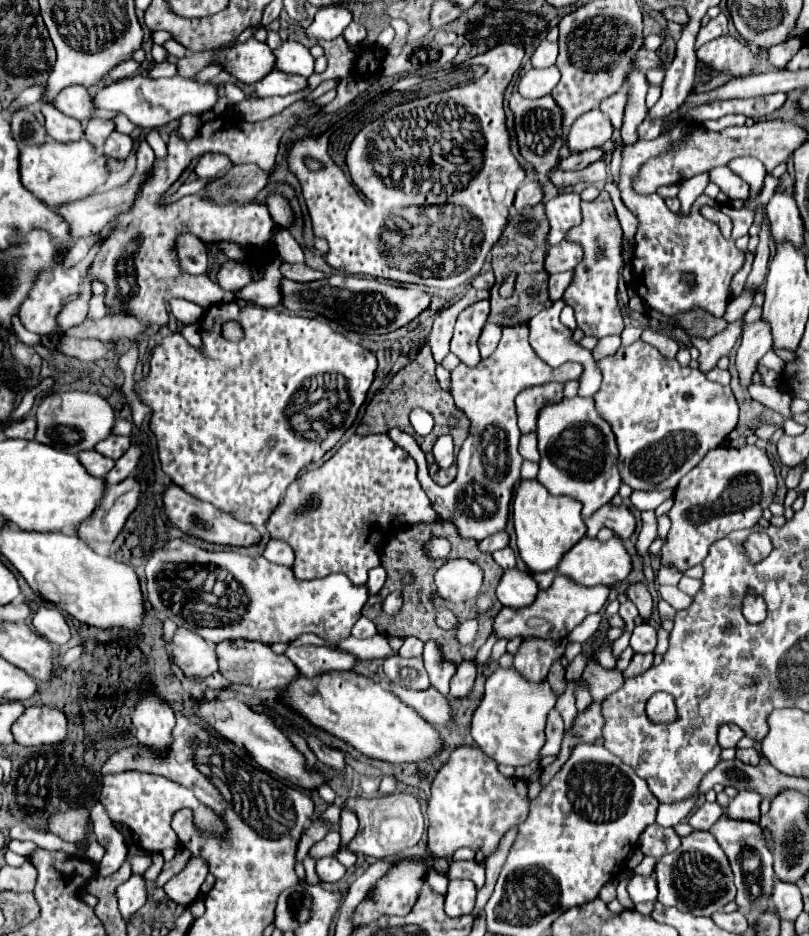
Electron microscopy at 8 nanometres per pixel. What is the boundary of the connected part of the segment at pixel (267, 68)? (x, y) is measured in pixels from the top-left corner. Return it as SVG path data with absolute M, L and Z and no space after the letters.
M252 38L244 44L222 50L216 56L216 62L220 62L236 80L244 84L256 84L274 70L276 58L268 44Z

